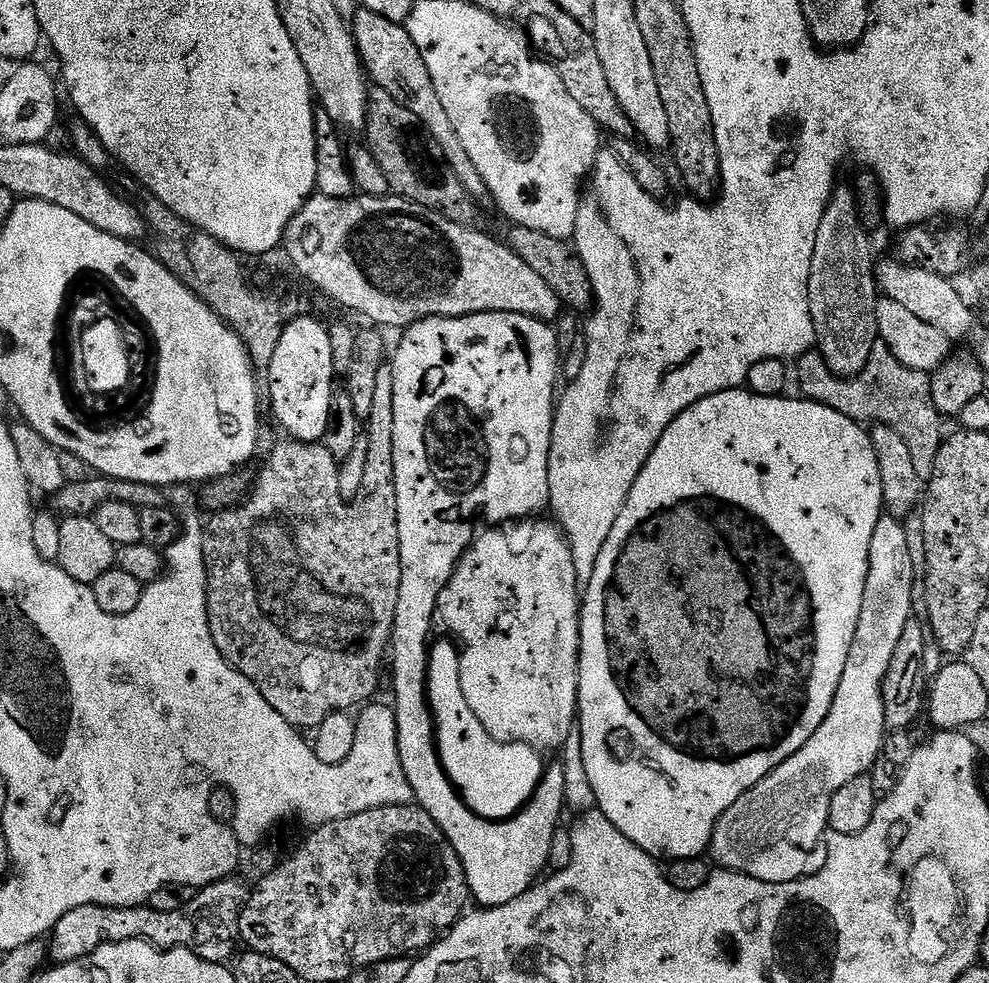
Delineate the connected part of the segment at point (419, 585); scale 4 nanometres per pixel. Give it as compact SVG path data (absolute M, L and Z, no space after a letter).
M483 312L482 314L474 314L473 316L459 316L458 318L442 318L435 316L430 320L422 320L418 324L412 325L403 333L404 336L400 340L400 345L394 348L394 359L391 361L390 367L392 377L394 378L394 478L396 479L396 501L398 502L398 538L400 539L400 557L402 558L402 586L400 587L400 605L396 607L396 621L392 627L392 639L390 641L390 672L392 668L392 688L396 691L396 700L394 699L394 707L396 710L396 721L398 722L398 754L402 758L402 770L406 772L406 778L412 787L412 794L415 803L426 810L426 814L430 814L430 818L434 818L434 822L442 830L442 834L450 842L450 846L460 856L460 864L464 867L464 877L468 883L468 890L473 901L477 900L481 909L497 908L498 906L506 906L506 902L514 902L514 898L518 898L522 894L526 894L526 890L537 883L540 871L545 871L548 868L548 855L550 854L550 838L554 838L556 833L556 823L558 822L559 811L564 807L564 795L566 794L566 774L564 768L552 768L552 772L548 772L548 780L544 780L544 788L540 788L540 792L536 792L536 800L532 800L532 792L516 792L516 788L512 788L512 780L508 780L508 744L512 744L512 740L500 740L496 736L492 736L492 732L484 730L484 726L480 724L480 720L470 714L468 704L466 704L466 691L464 691L464 660L468 653L467 640L460 636L460 632L452 628L448 624L447 616L444 616L443 599L444 593L452 586L452 581L456 580L459 575L457 567L460 565L460 560L463 559L464 553L471 548L472 543L478 536L475 520L485 520L485 525L488 526L503 526L509 522L519 522L525 518L535 517L543 508L547 509L550 504L550 478L548 477L548 463L550 462L550 446L552 445L552 417L556 414L556 406L558 403L558 388L556 392L556 375L560 372L560 364L562 368L562 357L559 352L559 346L556 343L557 333L554 331L551 323L543 320L535 320L529 316L522 314L506 314L505 312Z

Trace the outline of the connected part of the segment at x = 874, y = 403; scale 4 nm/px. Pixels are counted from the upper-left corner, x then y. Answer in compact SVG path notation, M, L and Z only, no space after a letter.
M877 342L868 365L851 378L835 376L830 366L824 364L824 356L820 351L807 352L795 361L794 384L795 387L796 384L800 387L799 395L803 399L830 406L838 410L838 414L846 414L846 418L855 420L857 424L885 424L898 430L898 434L906 438L906 446L910 446L910 455L914 457L914 470L918 470L918 478L921 482L931 481L936 473L936 459L942 443L942 417L932 401L932 377L929 373L902 366L902 362L894 358L892 351L883 342Z

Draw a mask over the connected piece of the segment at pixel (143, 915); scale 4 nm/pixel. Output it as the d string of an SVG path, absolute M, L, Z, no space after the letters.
M237 878L219 880L213 884L207 884L195 893L191 901L181 906L180 909L159 913L147 906L138 908L115 908L114 906L77 906L70 910L70 914L62 914L50 933L48 955L53 965L69 964L75 960L81 960L94 950L98 950L103 944L117 944L118 942L130 942L131 940L144 940L156 948L185 948L198 958L202 958L211 964L224 964L233 959L238 948L240 938L240 919L244 904L250 895L249 889L244 889L244 884Z

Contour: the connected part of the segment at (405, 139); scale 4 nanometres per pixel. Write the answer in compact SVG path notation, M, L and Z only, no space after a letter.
M378 86L369 91L366 146L374 154L378 166L382 166L382 174L386 174L389 189L401 200L408 200L411 204L438 212L442 218L446 218L450 222L475 225L476 219L480 216L479 210L476 209L479 208L478 202L468 193L466 186L462 186L462 182L458 182L450 165L441 163L439 165L440 177L431 184L427 174L420 172L419 166L412 161L412 156L408 153L408 143L411 142L416 128L418 132L416 116L410 114L410 110L406 110L406 106L402 106L402 102L390 98L390 94L386 94L386 90L382 90Z

